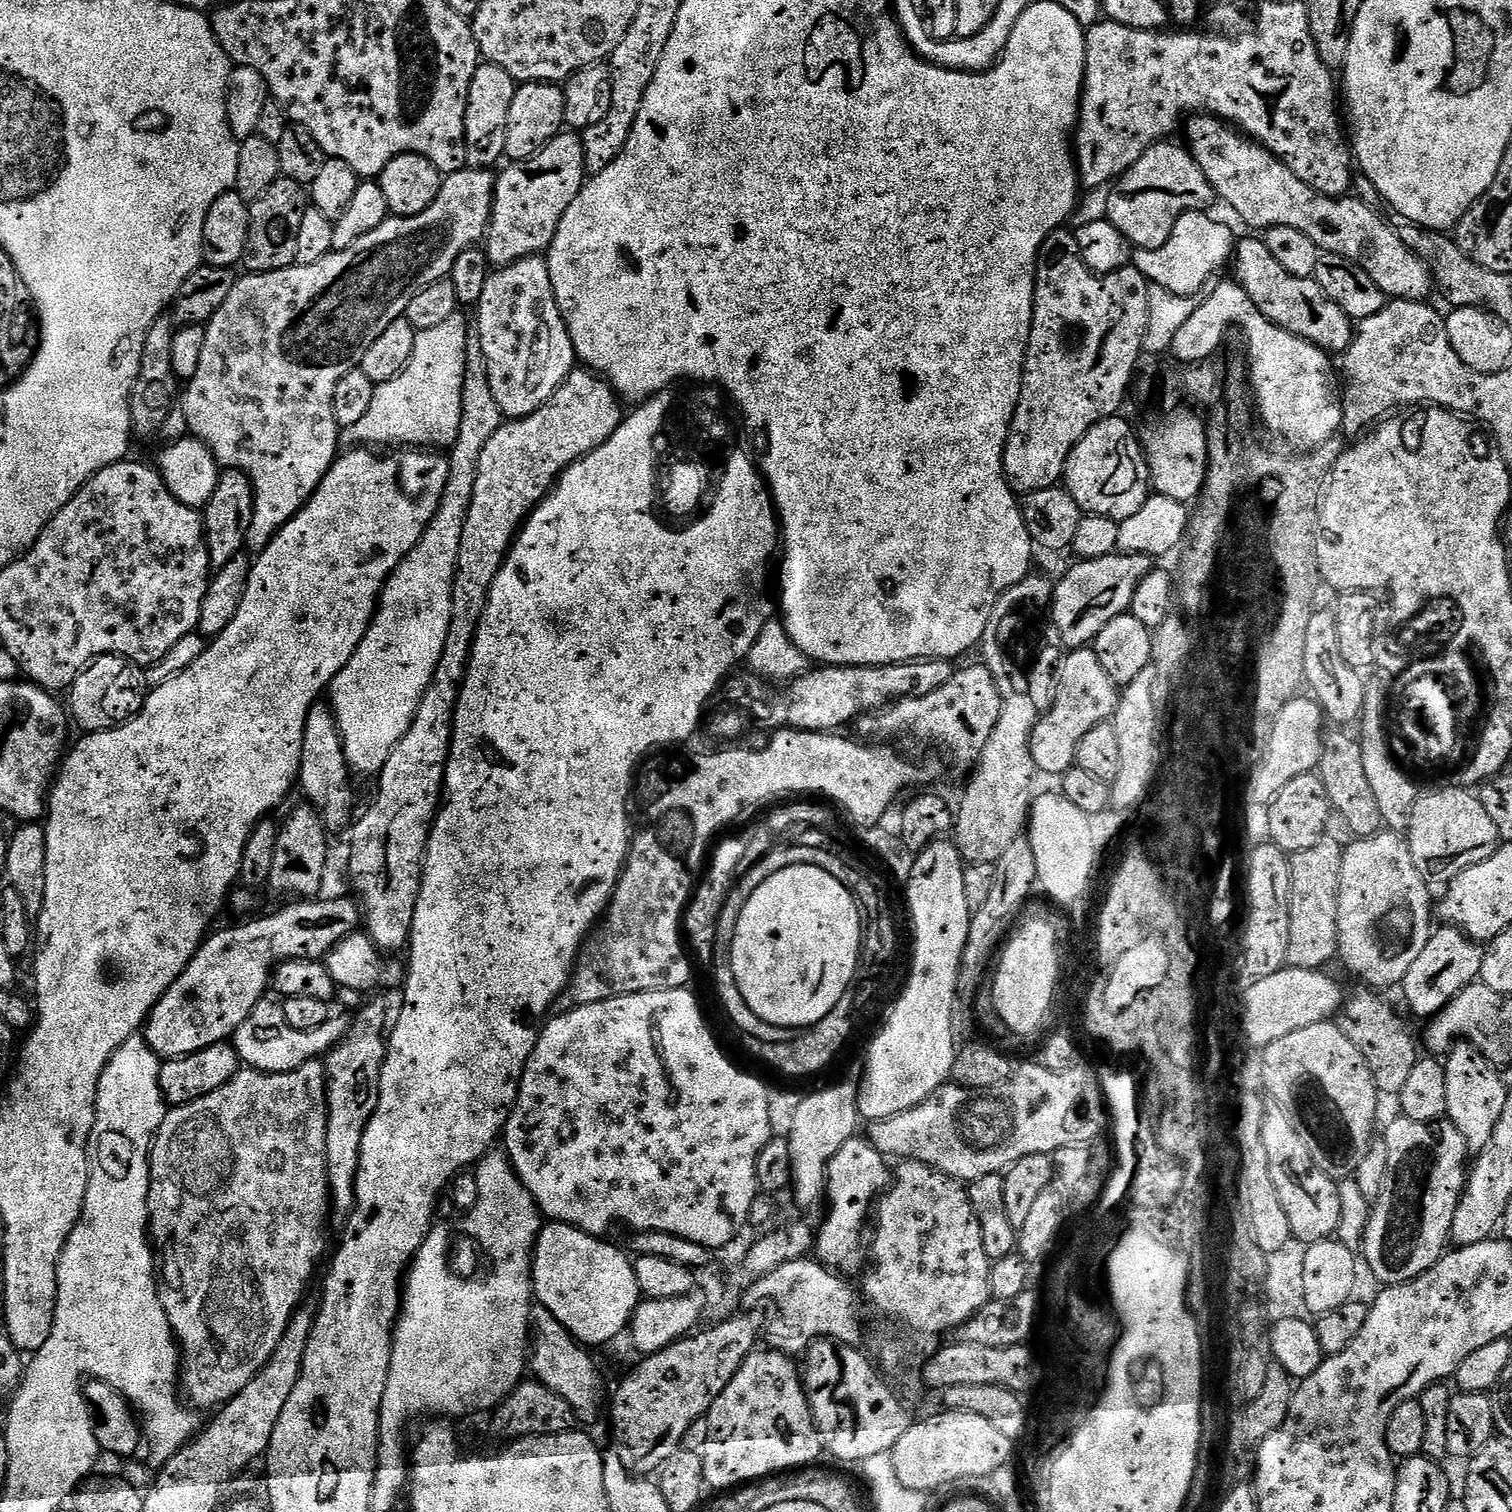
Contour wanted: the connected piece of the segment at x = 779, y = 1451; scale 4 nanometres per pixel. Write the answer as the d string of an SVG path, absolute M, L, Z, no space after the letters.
M753 1350L746 1358L746 1362L742 1362L742 1366L738 1370L738 1374L734 1374L734 1378L730 1378L730 1386L726 1386L726 1390L722 1390L722 1394L718 1394L718 1398L714 1402L714 1406L710 1406L706 1417L710 1426L710 1435L706 1438L706 1446L703 1450L704 1457L704 1482L709 1489L724 1488L720 1490L732 1490L737 1486L747 1485L749 1482L760 1482L771 1472L784 1472L787 1468L796 1468L792 1470L800 1470L803 1464L812 1464L819 1458L820 1452L825 1451L823 1440L820 1438L820 1431L816 1428L816 1423L812 1417L812 1405L808 1402L808 1393L806 1391L805 1381L802 1379L801 1369L798 1367L791 1355L780 1352L760 1352L761 1350Z

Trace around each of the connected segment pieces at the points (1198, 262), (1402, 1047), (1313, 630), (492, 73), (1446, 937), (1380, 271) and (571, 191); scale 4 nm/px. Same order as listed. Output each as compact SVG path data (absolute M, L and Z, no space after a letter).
M1201 210L1178 217L1176 228L1161 248L1131 253L1131 263L1147 278L1149 284L1164 286L1173 294L1192 296L1199 293L1210 274L1219 273L1223 264L1233 259L1234 239L1231 230L1208 214Z
M1372 990L1356 992L1345 999L1339 1013L1338 1023L1342 1034L1354 1042L1358 1054L1366 1058L1366 1066L1370 1066L1370 1074L1374 1074L1376 1091L1385 1097L1395 1097L1406 1086L1410 1074L1414 1071L1418 1059L1416 1040L1404 1020L1383 1000L1383 995Z
M1313 611L1310 626L1306 626L1306 650L1304 651L1304 678L1307 687L1312 687L1311 695L1317 704L1324 710L1324 715L1333 725L1343 726L1357 721L1364 711L1364 690L1366 685L1359 678L1357 669L1352 668L1346 658L1342 658L1342 649L1338 646L1338 626L1336 625L1335 611Z
M482 62L470 78L470 94L466 102L466 122L464 123L464 145L466 146L466 165L470 168L495 169L499 160L505 159L506 121L510 118L510 102L518 82L502 66Z
M1437 927L1422 954L1418 954L1418 962L1410 965L1404 979L1402 991L1409 1010L1423 1018L1437 1016L1457 994L1479 981L1483 957L1484 948L1459 928Z
M1192 114L1187 117L1187 124L1188 151L1198 162L1202 174L1206 174L1213 193L1236 211L1242 223L1259 230L1290 226L1290 230L1306 234L1310 242L1320 247L1321 253L1342 254L1342 258L1350 258L1350 262L1362 266L1362 270L1378 282L1385 297L1424 300L1427 292L1433 291L1428 267L1409 250L1377 209L1366 206L1359 198L1321 196L1273 152L1218 116Z
M564 130L549 144L542 146L542 150L538 150L531 160L518 160L507 166L509 168L504 173L496 176L496 187L492 189L492 217L486 233L488 262L496 268L504 268L526 256L547 253L562 222L562 214L566 214L570 202L574 202L574 198L578 198L584 189L584 142L575 131Z

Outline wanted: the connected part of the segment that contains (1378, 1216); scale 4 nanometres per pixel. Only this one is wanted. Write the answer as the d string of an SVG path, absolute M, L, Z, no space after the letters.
M1397 1115L1397 1120L1388 1124L1382 1136L1386 1146L1386 1182L1380 1196L1371 1205L1368 1213L1368 1225L1364 1231L1362 1260L1368 1263L1372 1276L1381 1280L1381 1285L1405 1284L1430 1270L1444 1257L1450 1244L1454 1214L1458 1210L1460 1197L1466 1191L1466 1169L1470 1164L1470 1153L1466 1138L1458 1134L1452 1121L1445 1118L1435 1124L1423 1124Z

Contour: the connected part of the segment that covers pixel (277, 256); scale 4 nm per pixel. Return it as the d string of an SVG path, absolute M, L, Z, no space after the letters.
M285 176L274 181L270 190L251 201L248 210L250 230L242 261L243 267L248 267L245 269L252 274L293 267L298 254L298 226L302 222L302 214L309 207L310 196L305 185Z

